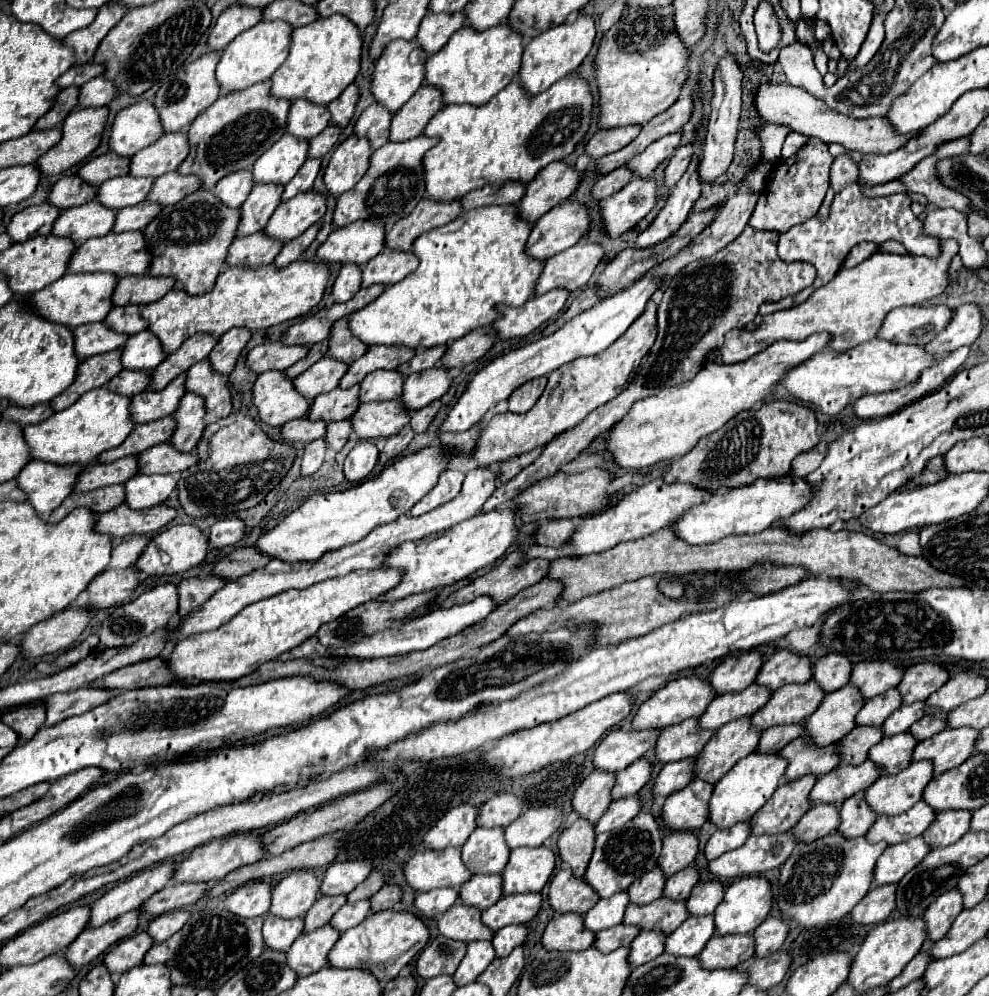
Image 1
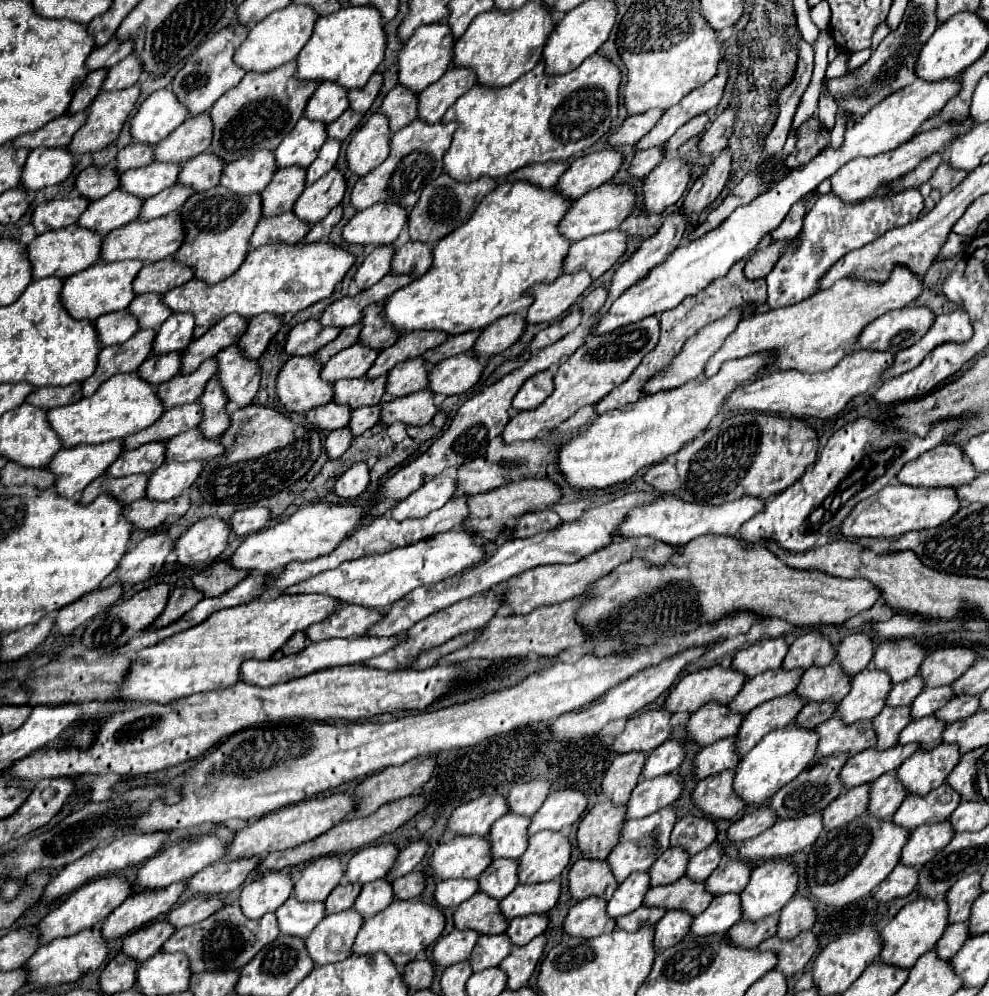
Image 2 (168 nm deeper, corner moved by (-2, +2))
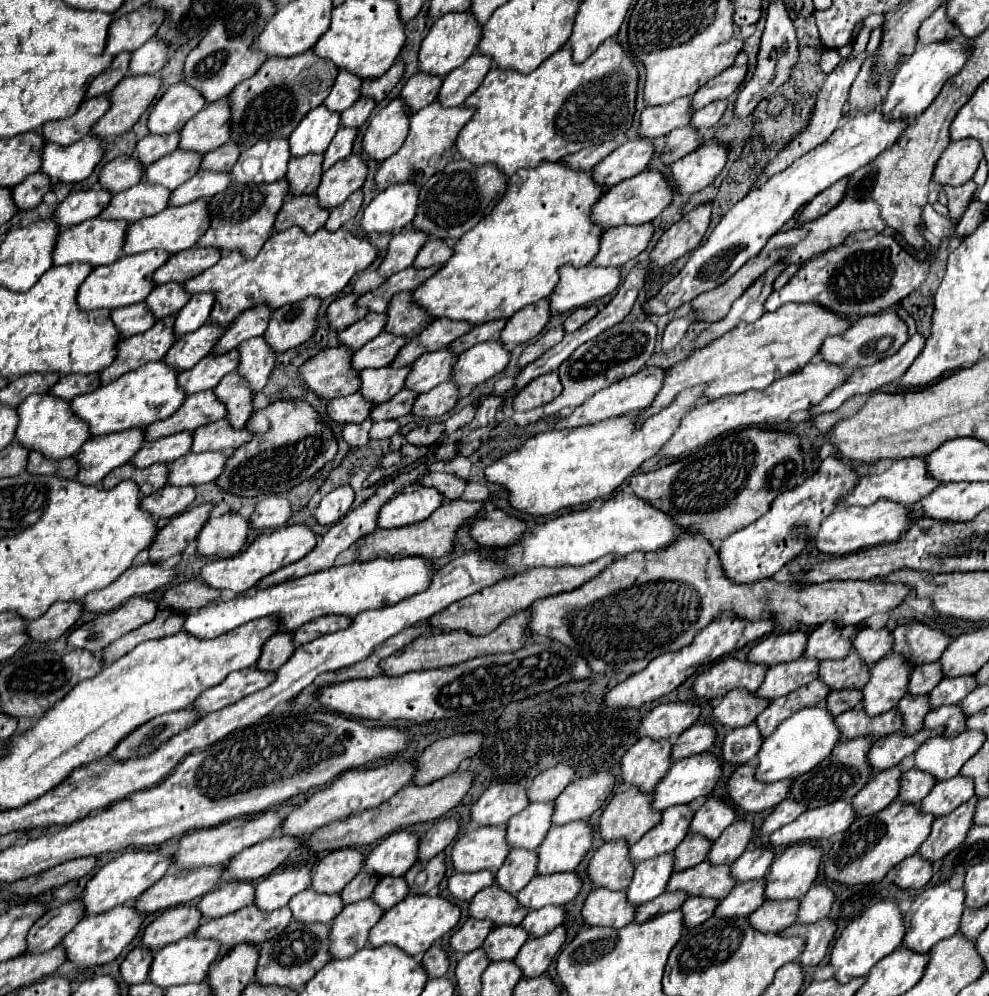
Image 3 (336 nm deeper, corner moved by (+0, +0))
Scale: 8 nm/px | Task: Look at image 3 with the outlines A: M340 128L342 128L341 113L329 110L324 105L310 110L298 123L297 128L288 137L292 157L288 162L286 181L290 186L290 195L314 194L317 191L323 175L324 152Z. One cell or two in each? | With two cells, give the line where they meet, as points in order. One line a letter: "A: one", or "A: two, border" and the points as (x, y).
A: two, border (323, 155), (310, 152), (303, 156), (292, 157)

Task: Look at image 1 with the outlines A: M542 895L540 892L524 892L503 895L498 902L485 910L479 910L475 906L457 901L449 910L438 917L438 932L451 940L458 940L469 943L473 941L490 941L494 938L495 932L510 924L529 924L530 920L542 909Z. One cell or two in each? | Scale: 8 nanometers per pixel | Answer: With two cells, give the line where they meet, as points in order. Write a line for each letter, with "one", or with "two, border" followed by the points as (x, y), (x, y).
A: two, border (482, 911), (481, 919), (494, 932)

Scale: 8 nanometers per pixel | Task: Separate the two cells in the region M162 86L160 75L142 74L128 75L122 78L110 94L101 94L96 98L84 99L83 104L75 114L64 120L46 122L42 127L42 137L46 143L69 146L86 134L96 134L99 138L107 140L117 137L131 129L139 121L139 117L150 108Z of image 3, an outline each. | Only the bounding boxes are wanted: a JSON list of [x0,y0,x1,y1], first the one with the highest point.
[[92,75,162,140],[42,94,110,146]]

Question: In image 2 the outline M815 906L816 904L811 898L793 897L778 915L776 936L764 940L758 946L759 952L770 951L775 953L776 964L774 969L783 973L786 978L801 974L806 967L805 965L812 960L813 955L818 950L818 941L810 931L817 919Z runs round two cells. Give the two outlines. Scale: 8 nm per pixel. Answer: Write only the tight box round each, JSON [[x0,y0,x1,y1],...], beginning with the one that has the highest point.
[[776,897,817,940],[758,931,818,978]]

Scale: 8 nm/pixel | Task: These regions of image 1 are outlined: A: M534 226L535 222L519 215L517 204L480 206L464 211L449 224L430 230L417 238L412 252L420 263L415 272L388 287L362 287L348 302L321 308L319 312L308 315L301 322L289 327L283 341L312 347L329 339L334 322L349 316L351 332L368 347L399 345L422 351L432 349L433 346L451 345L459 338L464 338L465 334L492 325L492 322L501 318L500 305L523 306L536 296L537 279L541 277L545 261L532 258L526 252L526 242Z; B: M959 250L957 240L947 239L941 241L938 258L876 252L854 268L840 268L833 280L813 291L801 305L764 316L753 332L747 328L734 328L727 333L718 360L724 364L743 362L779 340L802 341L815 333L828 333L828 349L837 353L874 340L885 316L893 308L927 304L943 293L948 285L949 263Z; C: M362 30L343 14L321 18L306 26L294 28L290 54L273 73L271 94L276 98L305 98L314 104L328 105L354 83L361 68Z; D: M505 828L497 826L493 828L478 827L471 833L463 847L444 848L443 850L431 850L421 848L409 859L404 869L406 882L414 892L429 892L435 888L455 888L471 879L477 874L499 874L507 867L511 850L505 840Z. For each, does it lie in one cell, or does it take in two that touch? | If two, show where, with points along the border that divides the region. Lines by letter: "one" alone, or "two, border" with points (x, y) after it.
A: two, border (386, 287), (369, 303), (349, 316)
B: one
C: one
D: two, border (462, 847), (461, 859), (473, 874)

